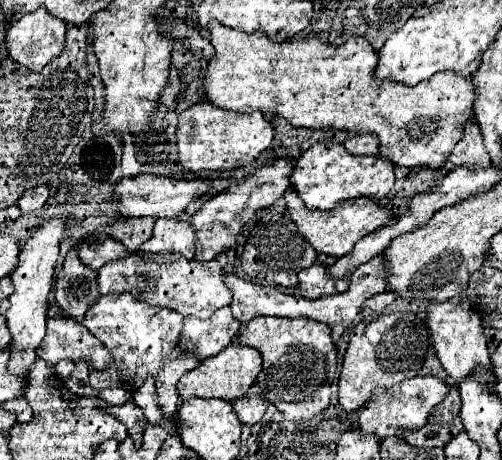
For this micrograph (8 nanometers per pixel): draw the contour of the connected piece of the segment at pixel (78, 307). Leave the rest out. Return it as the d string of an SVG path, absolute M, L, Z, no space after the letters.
M78 246L70 248L64 260L64 266L56 278L56 286L54 286L56 304L62 306L62 310L68 316L82 322L86 312L100 298L96 278L98 278L98 272L90 270L80 262Z

